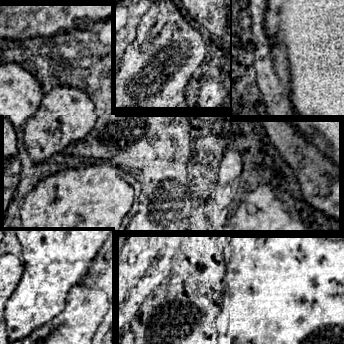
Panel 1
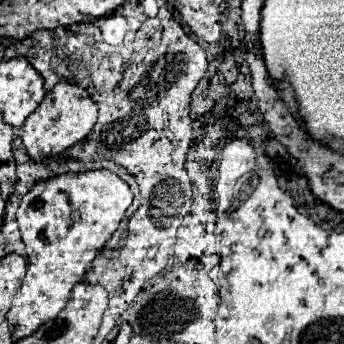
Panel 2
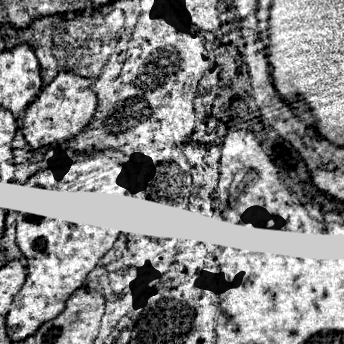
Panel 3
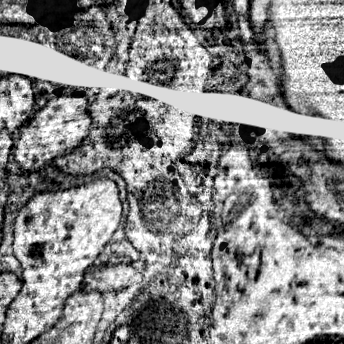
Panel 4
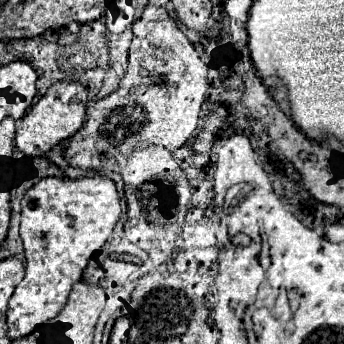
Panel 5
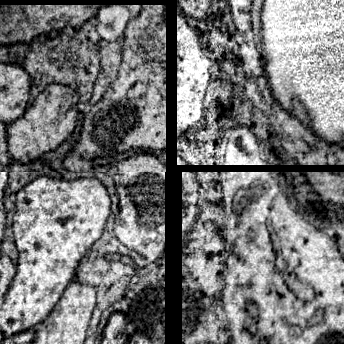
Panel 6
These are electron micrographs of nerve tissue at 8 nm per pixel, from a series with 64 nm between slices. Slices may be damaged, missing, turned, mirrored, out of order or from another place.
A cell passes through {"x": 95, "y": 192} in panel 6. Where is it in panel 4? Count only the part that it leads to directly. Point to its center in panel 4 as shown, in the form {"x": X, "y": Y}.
{"x": 60, "y": 235}

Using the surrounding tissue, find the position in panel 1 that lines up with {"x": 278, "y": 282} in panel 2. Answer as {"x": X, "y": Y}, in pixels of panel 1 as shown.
{"x": 278, "y": 290}

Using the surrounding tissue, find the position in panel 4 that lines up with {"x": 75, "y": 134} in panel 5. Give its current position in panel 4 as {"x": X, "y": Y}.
{"x": 73, "y": 141}

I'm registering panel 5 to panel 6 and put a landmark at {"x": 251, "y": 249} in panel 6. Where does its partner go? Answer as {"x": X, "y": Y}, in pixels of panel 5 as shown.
{"x": 242, "y": 249}

